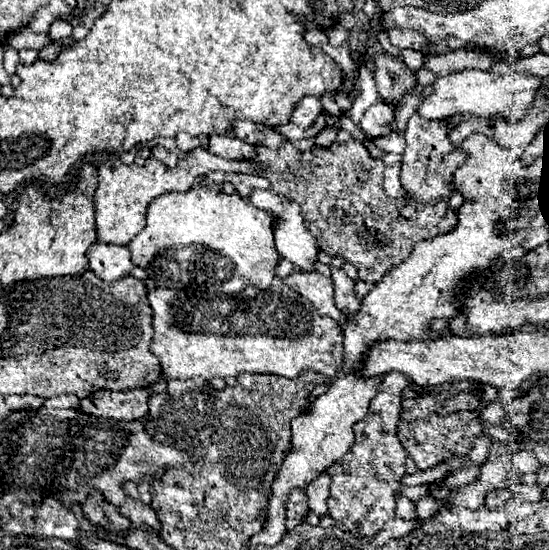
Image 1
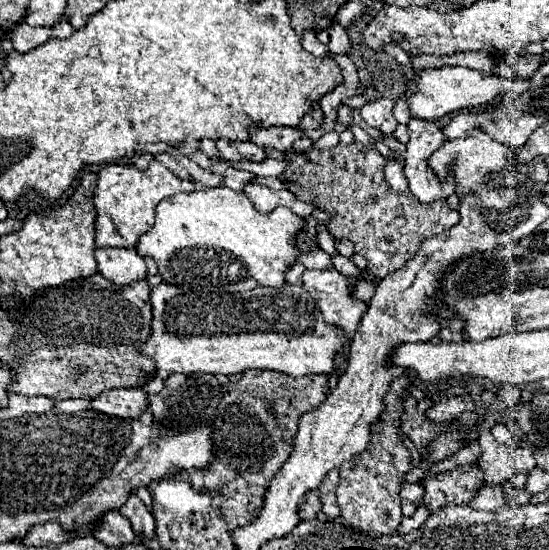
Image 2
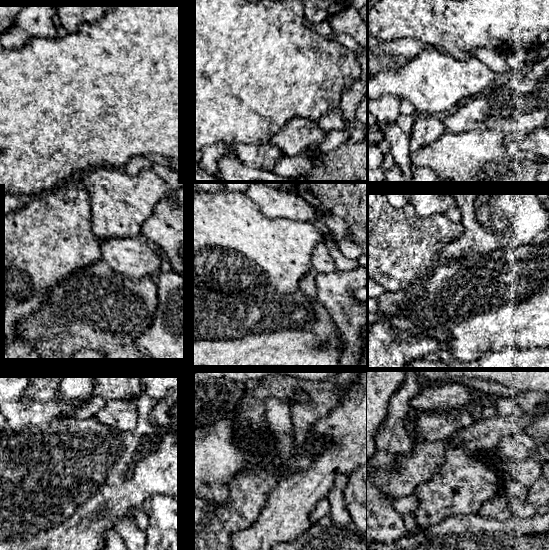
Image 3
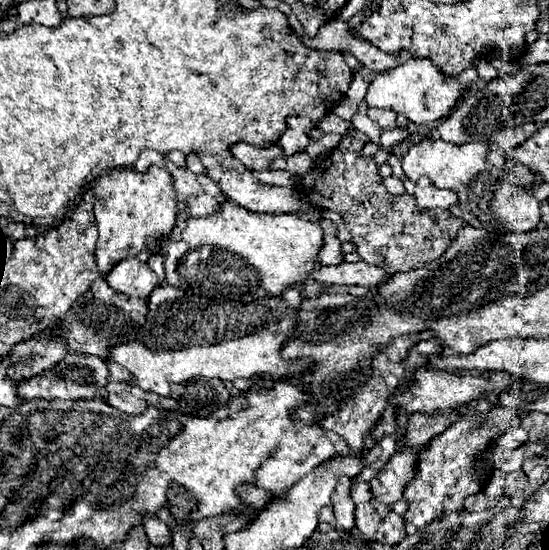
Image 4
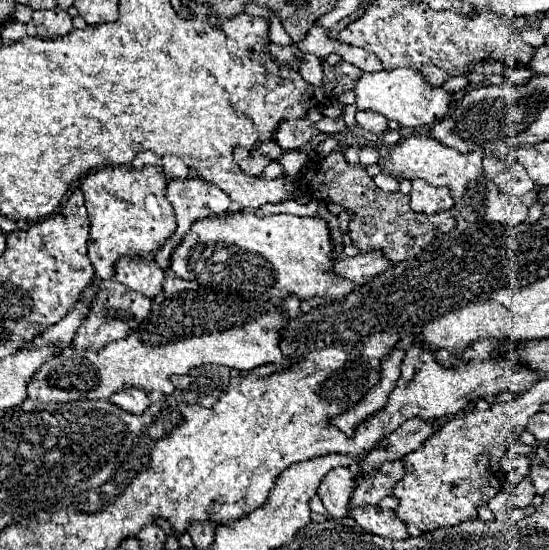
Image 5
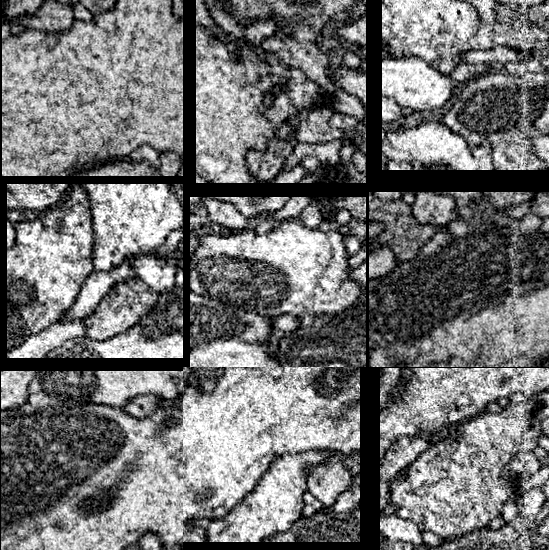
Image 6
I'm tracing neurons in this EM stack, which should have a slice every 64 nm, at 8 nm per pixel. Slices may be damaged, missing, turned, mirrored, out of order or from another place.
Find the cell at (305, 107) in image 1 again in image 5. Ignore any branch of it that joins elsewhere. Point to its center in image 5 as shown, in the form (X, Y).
(328, 126)

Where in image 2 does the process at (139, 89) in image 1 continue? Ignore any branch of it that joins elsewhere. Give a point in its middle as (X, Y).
(176, 59)

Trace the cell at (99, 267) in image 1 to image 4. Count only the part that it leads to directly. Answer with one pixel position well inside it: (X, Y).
(130, 277)

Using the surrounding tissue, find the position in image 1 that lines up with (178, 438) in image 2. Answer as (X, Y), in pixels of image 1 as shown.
(181, 445)

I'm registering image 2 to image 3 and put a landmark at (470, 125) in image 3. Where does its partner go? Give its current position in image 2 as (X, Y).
(464, 135)

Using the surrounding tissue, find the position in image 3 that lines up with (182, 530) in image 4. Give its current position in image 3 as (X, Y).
(165, 543)

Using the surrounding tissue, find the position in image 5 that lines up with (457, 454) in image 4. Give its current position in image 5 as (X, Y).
(462, 454)

